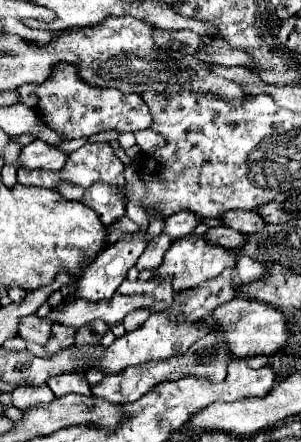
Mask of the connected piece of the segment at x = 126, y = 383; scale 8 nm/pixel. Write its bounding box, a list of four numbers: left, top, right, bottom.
[92,332,230,404]

